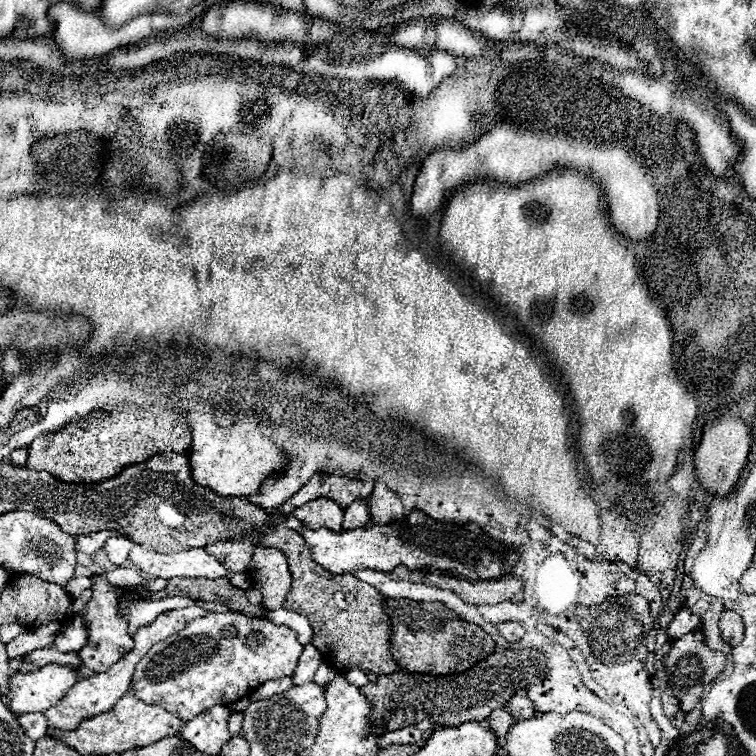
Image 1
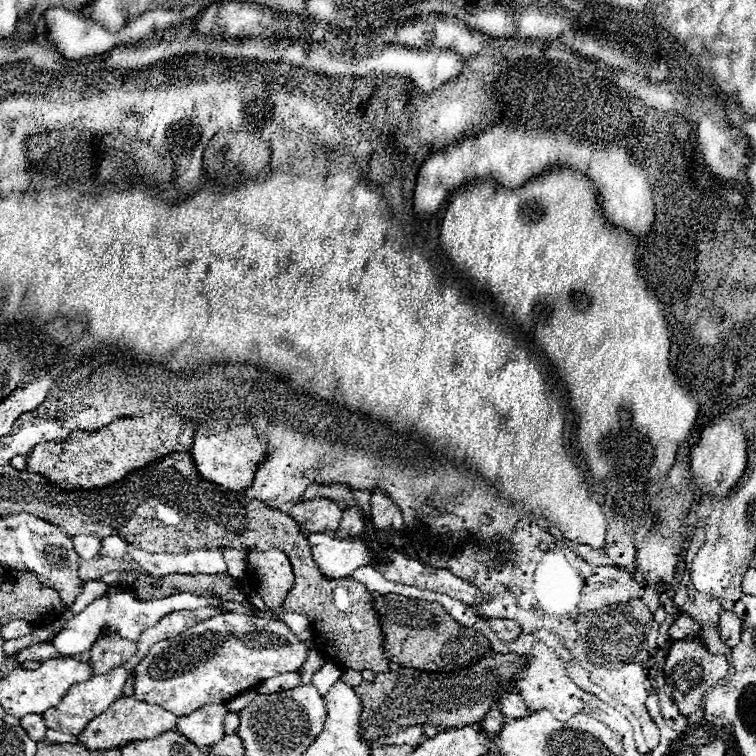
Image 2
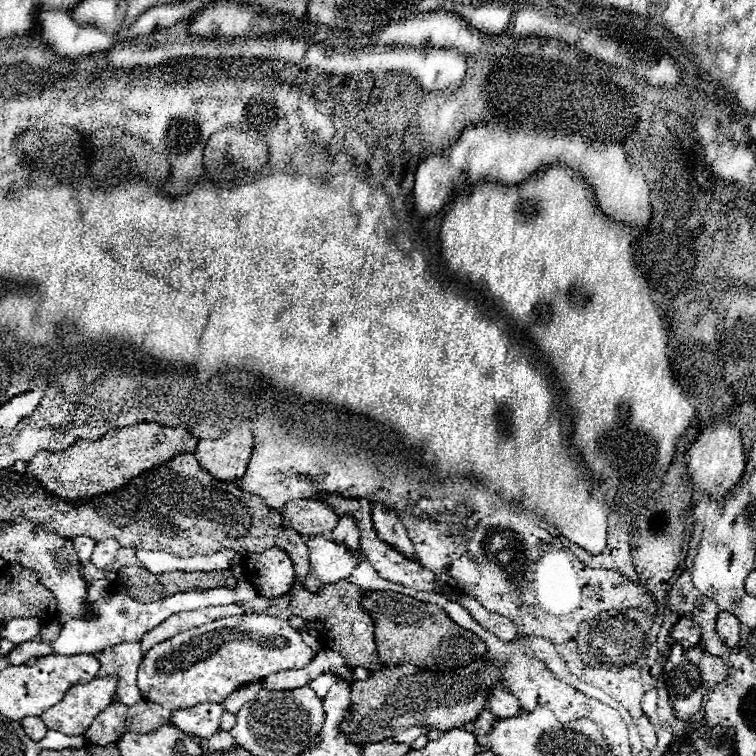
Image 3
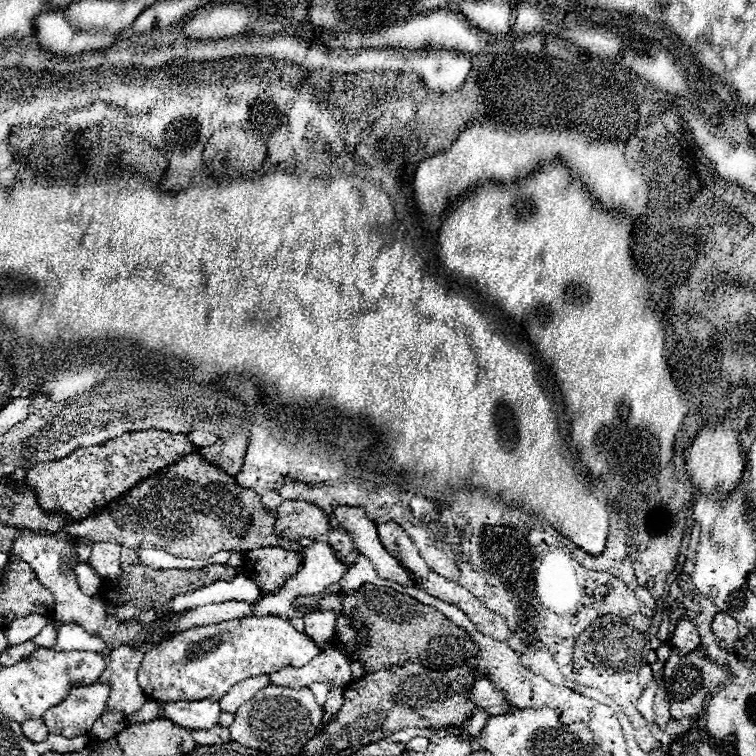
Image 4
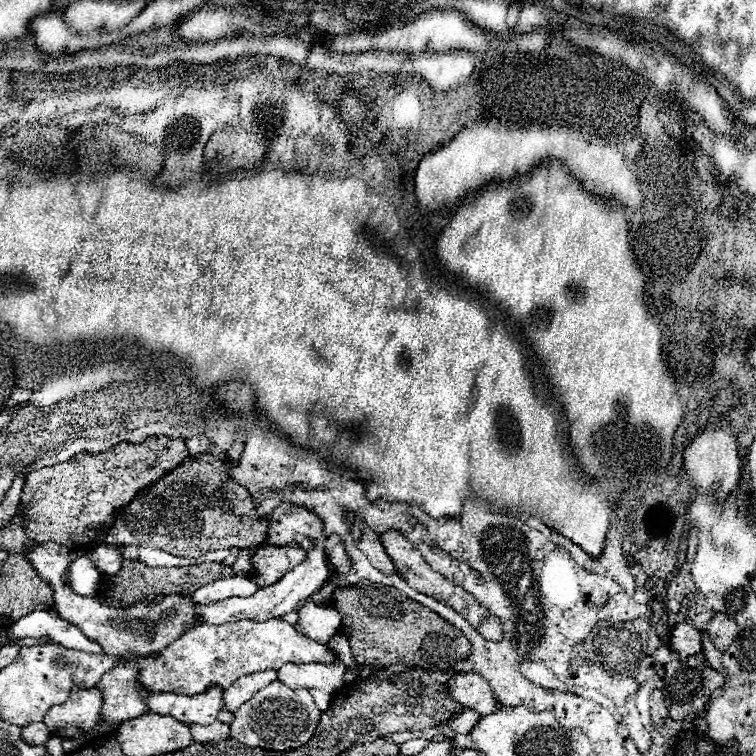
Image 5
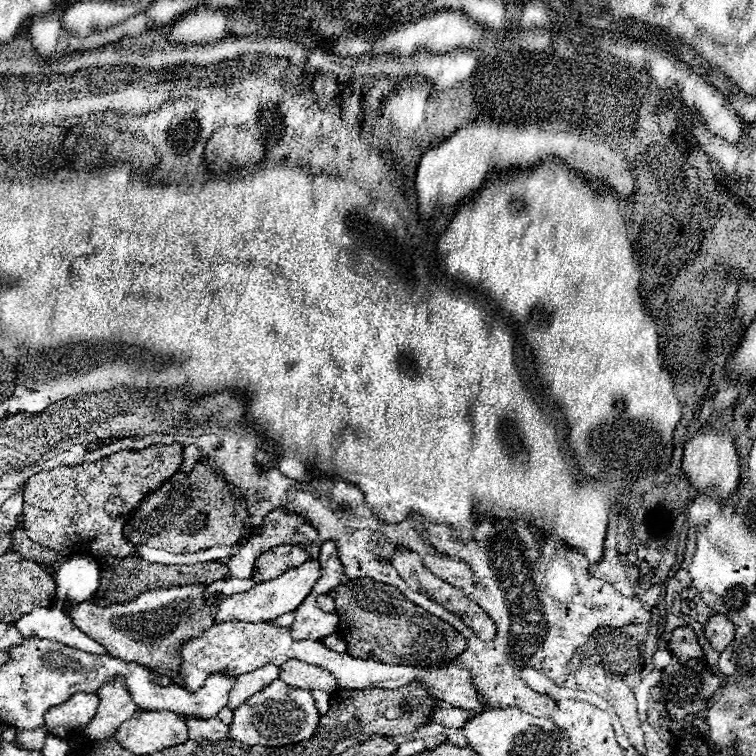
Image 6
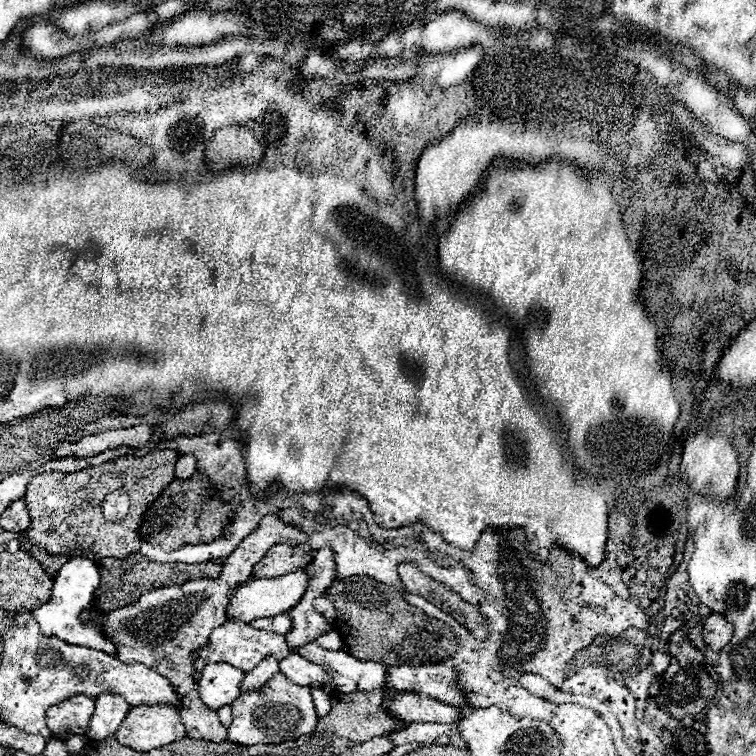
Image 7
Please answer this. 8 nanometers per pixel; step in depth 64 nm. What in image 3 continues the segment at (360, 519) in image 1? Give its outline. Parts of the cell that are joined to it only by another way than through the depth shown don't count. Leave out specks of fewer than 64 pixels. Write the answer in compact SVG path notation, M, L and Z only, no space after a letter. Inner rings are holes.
M343 516L338 521L338 526L330 532L332 541L345 546L357 553L359 551L360 533L354 520L350 516Z

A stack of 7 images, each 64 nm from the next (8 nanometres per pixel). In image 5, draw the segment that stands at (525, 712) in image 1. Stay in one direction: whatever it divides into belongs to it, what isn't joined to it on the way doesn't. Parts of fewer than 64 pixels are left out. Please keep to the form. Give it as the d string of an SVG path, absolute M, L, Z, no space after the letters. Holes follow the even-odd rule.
M466 672L466 674L450 680L448 688L450 688L450 696L454 700L464 704L464 708L476 710L482 716L488 716L490 712L496 712L500 708L488 682L474 672Z

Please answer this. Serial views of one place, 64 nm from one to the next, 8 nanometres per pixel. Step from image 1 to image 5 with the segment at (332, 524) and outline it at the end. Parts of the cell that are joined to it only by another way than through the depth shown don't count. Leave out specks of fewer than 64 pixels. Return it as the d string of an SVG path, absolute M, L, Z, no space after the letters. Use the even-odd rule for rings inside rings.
M282 502L270 514L270 530L266 544L300 544L304 538L318 540L322 534L324 524L312 510Z

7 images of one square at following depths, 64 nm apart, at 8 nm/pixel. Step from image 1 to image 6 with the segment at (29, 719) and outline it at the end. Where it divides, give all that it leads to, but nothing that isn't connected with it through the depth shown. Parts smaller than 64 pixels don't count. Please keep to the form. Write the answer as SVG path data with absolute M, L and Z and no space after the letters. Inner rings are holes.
M36 728L36 730L18 730L16 740L22 744L22 748L42 748L44 740L48 736L46 728Z

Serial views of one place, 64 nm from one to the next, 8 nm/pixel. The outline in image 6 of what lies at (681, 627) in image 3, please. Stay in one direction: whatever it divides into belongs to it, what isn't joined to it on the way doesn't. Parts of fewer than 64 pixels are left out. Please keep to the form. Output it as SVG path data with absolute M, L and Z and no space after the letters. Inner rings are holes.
M676 628L668 640L668 650L684 664L692 658L702 658L702 648L690 628Z

